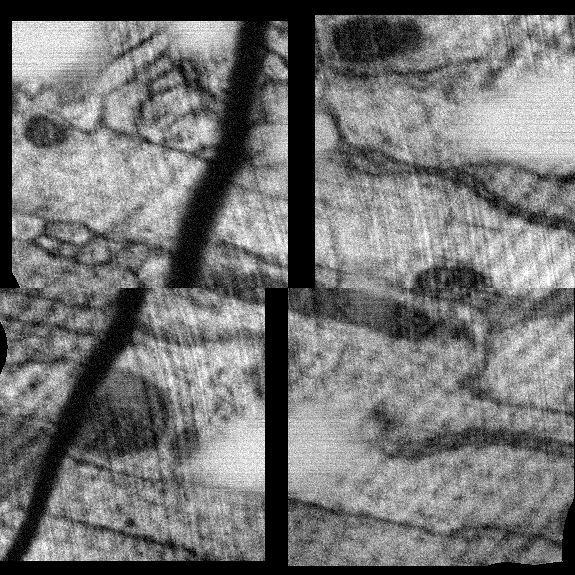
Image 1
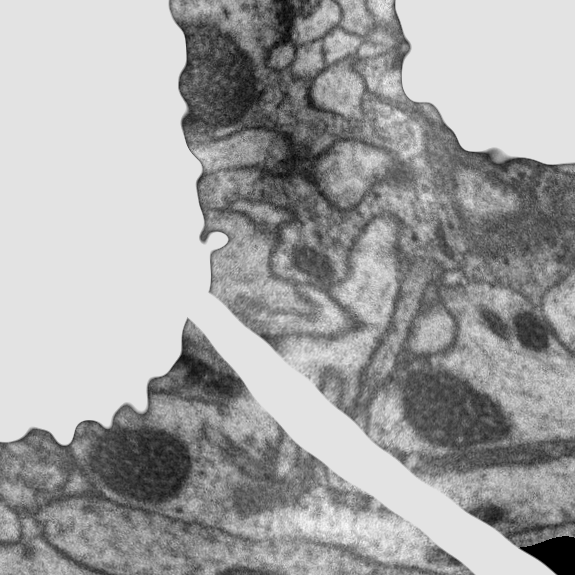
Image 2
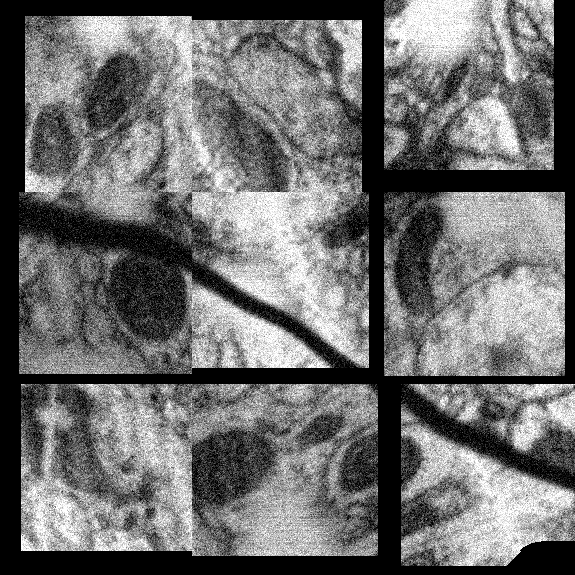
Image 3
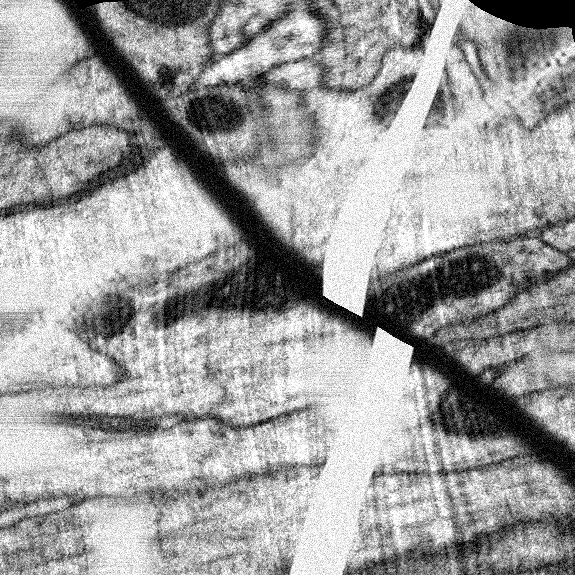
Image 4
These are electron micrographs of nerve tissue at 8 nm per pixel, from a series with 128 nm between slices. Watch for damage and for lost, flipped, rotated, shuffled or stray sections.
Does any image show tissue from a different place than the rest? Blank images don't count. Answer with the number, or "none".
3

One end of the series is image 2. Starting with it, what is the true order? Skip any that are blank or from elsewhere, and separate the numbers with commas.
2, 1, 4

